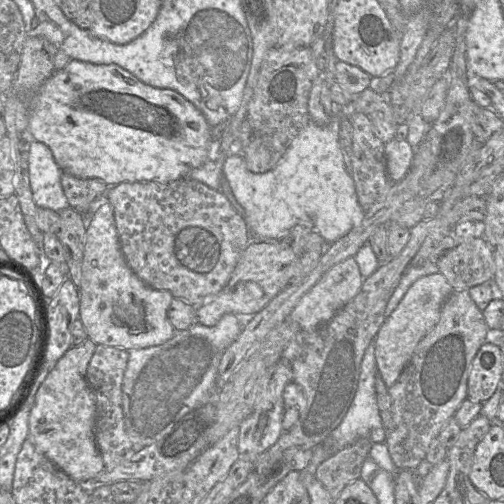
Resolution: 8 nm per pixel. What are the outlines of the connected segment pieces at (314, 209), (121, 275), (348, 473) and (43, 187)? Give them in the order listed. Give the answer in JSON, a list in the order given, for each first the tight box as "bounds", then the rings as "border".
[{"bounds":[187,87,389,244],"border":[[[369,87],[344,106],[336,106],[336,115],[325,125],[310,120],[307,127],[294,139],[276,166],[265,173],[248,170],[242,154],[223,157],[219,154],[219,140],[211,138],[209,159],[187,177],[220,191],[225,177],[232,193],[244,209],[244,220],[252,240],[276,240],[290,233],[300,222],[312,222],[313,230],[331,244],[359,226],[365,211],[358,202],[355,183],[347,171],[339,145],[339,129],[342,117],[350,118],[354,113],[368,115],[371,103],[387,100],[389,92],[378,94]]]},{"bounds":[79,203,176,350],"border":[[[105,203],[91,217],[84,219],[86,228],[82,276],[79,290],[79,318],[88,338],[96,345],[102,344],[125,350],[141,349],[165,343],[176,330],[170,323],[167,312],[174,298],[167,290],[157,290],[144,283],[128,266],[121,252],[112,206]]]},{"bounds":[315,438,372,500],"border":[[[366,438],[358,439],[324,460],[316,469],[315,476],[335,500],[346,485],[359,479],[361,468],[372,446]]]},{"bounds":[28,140,70,212],"border":[[[37,140],[31,142],[28,170],[33,200],[38,208],[58,212],[70,207],[61,185],[63,172],[46,144]]]}]

